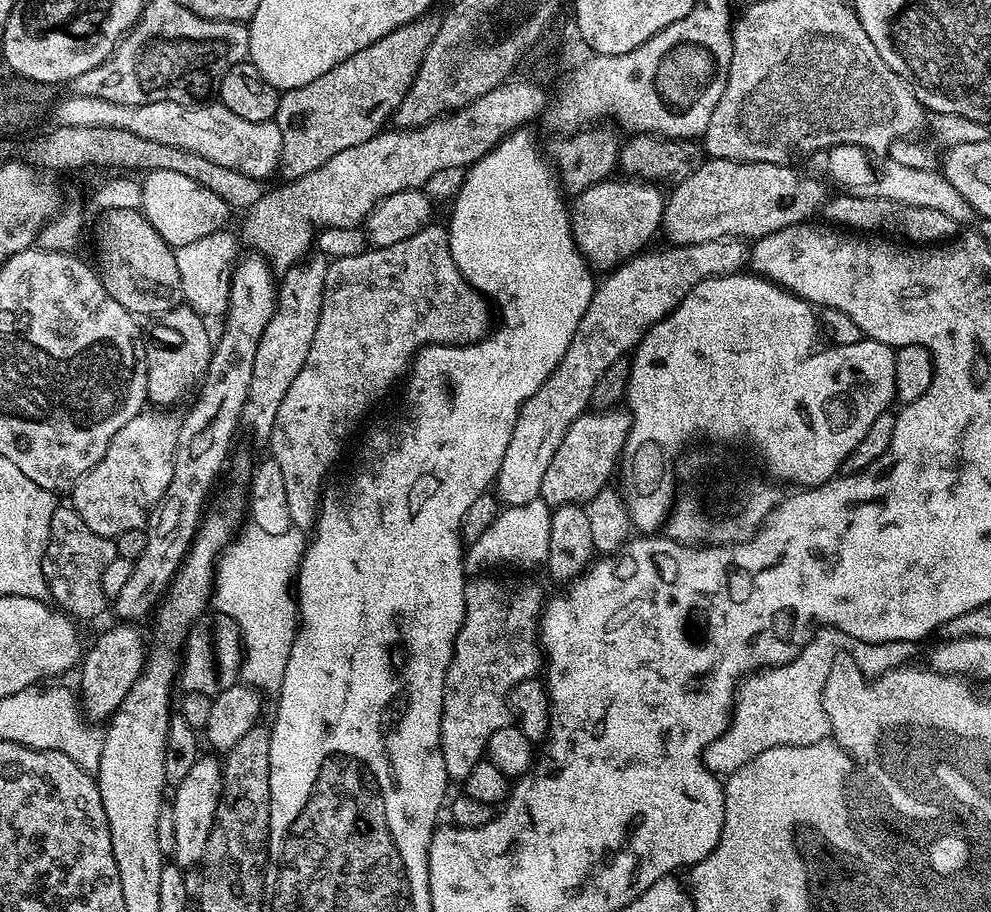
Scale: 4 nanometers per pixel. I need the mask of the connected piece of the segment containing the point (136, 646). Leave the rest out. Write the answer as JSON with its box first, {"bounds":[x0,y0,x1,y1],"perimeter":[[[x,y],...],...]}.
{"bounds":[78,622,146,722],"perimeter":[[[120,622],[109,632],[104,632],[92,644],[92,649],[82,656],[80,670],[80,688],[78,687],[78,703],[83,715],[89,721],[100,722],[111,717],[117,706],[130,690],[130,686],[139,678],[144,669],[146,659],[146,636],[139,632],[132,622]]]}

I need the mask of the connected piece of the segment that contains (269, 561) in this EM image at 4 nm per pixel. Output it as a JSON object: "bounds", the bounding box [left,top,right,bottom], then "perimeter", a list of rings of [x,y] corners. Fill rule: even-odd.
{"bounds":[214,523,306,693],"perimeter":[[[249,523],[239,529],[238,535],[220,554],[214,581],[214,608],[221,616],[229,616],[238,626],[242,641],[242,659],[239,679],[261,693],[279,693],[282,678],[286,674],[286,662],[296,641],[298,609],[294,595],[296,573],[304,557],[306,532],[303,528],[290,527],[283,534],[269,534]]]}

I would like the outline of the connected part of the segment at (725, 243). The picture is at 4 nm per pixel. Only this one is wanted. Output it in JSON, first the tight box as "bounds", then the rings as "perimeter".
{"bounds":[494,238,750,508],"perimeter":[[[740,238],[668,246],[665,252],[652,251],[645,251],[624,261],[623,264],[611,269],[605,275],[608,277],[604,281],[601,279],[597,283],[590,306],[566,354],[562,354],[562,362],[558,362],[558,366],[548,375],[546,382],[542,382],[540,389],[522,406],[518,422],[514,426],[514,434],[510,434],[510,446],[506,446],[502,466],[494,481],[494,495],[501,505],[513,508],[540,499],[542,478],[550,466],[550,458],[554,458],[554,450],[558,450],[562,438],[566,438],[566,430],[570,430],[574,421],[589,411],[594,386],[609,366],[614,366],[614,362],[625,359],[640,343],[640,339],[645,336],[648,329],[669,316],[680,305],[682,298],[686,298],[686,294],[690,294],[690,290],[698,286],[698,282],[709,280],[712,276],[730,276],[739,273],[743,269],[740,267],[743,264],[745,267],[750,260],[749,245]]]}

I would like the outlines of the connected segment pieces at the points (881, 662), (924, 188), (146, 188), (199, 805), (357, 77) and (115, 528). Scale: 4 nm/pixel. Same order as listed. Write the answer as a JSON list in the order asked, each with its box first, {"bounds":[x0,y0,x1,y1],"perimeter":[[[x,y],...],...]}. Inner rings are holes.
[{"bounds":[774,627,902,745],"perimeter":[[[819,627],[810,642],[788,664],[774,667],[776,671],[776,728],[792,728],[796,732],[796,744],[805,745],[817,741],[830,725],[830,714],[826,709],[824,687],[830,676],[830,666],[834,664],[840,651],[850,652],[860,660],[859,676],[864,680],[880,676],[899,665],[902,656],[902,642],[872,644],[851,638],[850,634],[837,628]]]},{"bounds":[824,144,974,226],"perimeter":[[[840,144],[837,148],[827,149],[826,157],[828,156],[828,161],[825,162],[824,168],[828,171],[828,176],[833,180],[834,183],[837,184],[839,191],[841,193],[850,195],[850,196],[865,196],[866,198],[886,198],[890,202],[902,202],[906,206],[927,206],[930,210],[938,210],[942,214],[947,214],[950,218],[954,218],[956,220],[957,225],[964,226],[964,223],[967,222],[968,219],[973,219],[974,213],[972,208],[966,202],[966,198],[962,198],[962,194],[958,194],[958,190],[954,190],[954,186],[950,186],[950,182],[944,176],[943,171],[933,170],[932,168],[911,168],[910,166],[902,166],[894,159],[884,158],[885,160],[881,162],[881,164],[875,164],[873,157],[869,155],[869,153],[865,152],[864,149],[859,148],[858,146],[854,146],[853,144]]]},{"bounds":[138,169,230,250],"perimeter":[[[154,169],[143,178],[138,204],[150,225],[173,250],[198,242],[210,234],[221,231],[228,220],[230,207],[213,191],[203,188],[193,178],[173,170]]]},{"bounds":[170,754,224,870],"perimeter":[[[204,754],[194,762],[190,774],[186,774],[186,778],[182,778],[182,782],[175,785],[173,792],[176,793],[173,796],[171,793],[170,807],[174,814],[174,850],[170,856],[181,870],[189,870],[188,868],[192,867],[195,869],[204,859],[206,842],[210,838],[210,830],[216,821],[216,811],[223,785],[224,773],[221,761],[215,755]]]},{"bounds":[275,10,442,181],"perimeter":[[[433,10],[386,34],[378,42],[350,54],[322,78],[306,86],[289,88],[281,95],[275,122],[281,132],[278,153],[285,181],[301,180],[310,170],[330,162],[334,154],[366,142],[393,119],[404,95],[411,88],[430,42],[438,34],[442,16]]]},{"bounds":[70,410,177,538],"perimeter":[[[145,410],[130,418],[118,434],[110,442],[106,454],[87,472],[78,483],[70,489],[71,507],[76,509],[82,522],[94,530],[94,534],[115,538],[124,531],[143,529],[148,522],[152,508],[166,494],[166,486],[170,486],[170,478],[174,474],[174,454],[176,453],[177,417],[172,417],[160,410]]]}]

